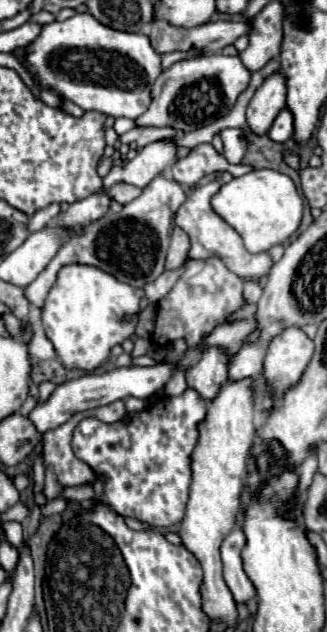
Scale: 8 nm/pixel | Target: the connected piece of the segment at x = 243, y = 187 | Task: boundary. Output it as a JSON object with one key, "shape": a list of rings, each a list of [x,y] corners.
{"shape":[[[254,169],[242,177],[234,177],[220,187],[210,205],[244,239],[250,253],[268,251],[272,245],[284,243],[298,229],[302,219],[302,197],[294,181],[272,169]]]}

